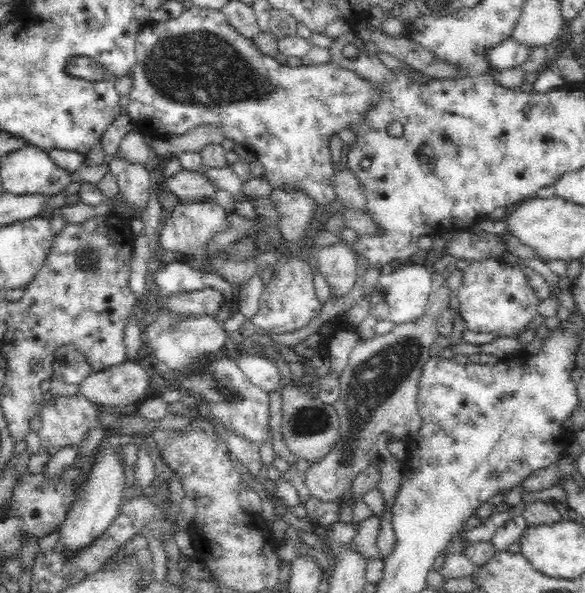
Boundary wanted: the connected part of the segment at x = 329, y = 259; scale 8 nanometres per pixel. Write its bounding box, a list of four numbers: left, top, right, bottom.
[316,242,356,298]

